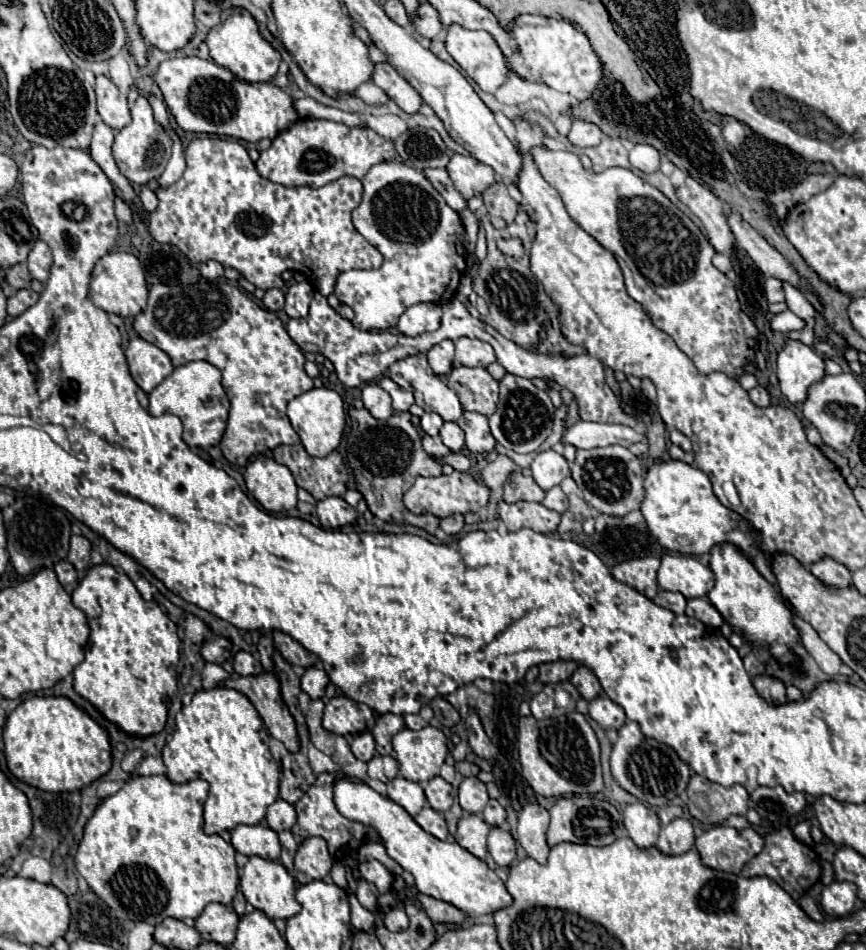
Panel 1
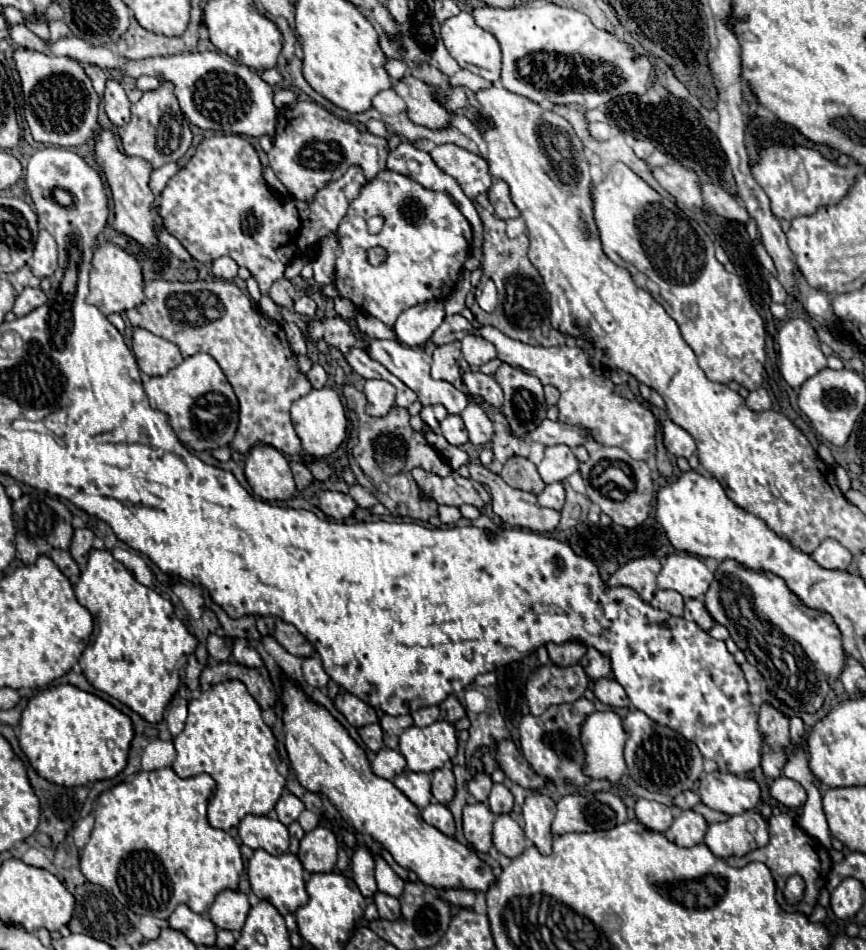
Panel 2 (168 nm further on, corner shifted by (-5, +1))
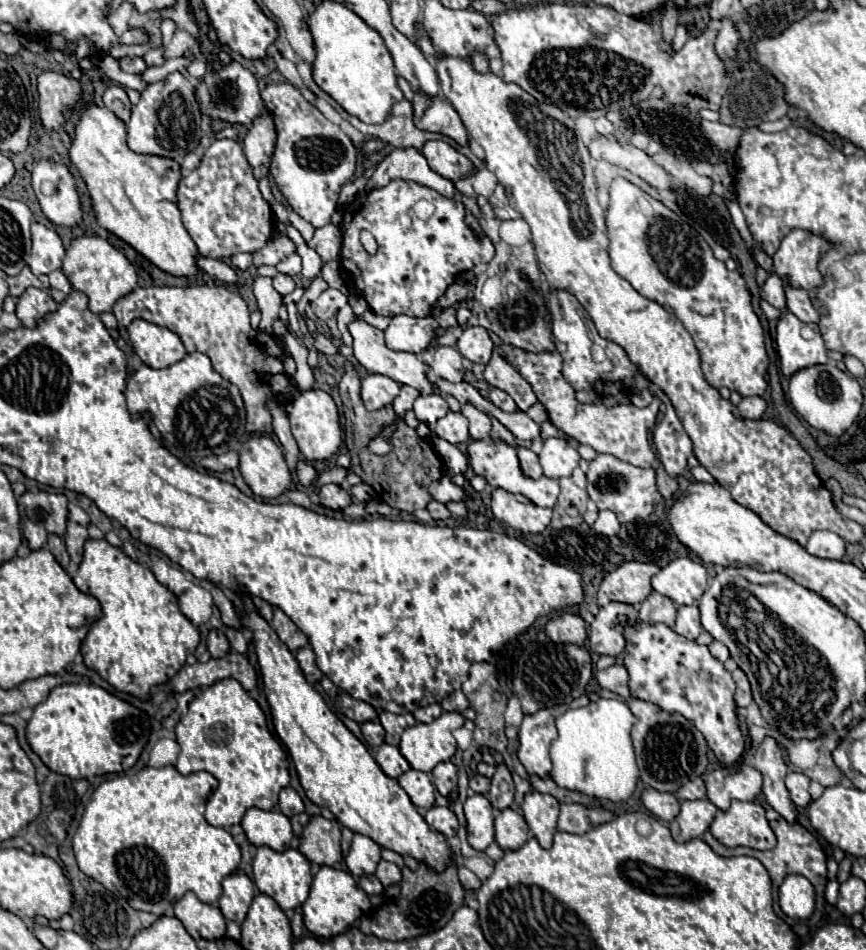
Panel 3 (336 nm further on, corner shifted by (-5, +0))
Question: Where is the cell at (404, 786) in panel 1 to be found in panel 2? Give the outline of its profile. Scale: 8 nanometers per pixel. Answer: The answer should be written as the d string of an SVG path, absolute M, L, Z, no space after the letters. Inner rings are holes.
M404 769L398 777L394 777L394 785L418 807L424 809L432 801L430 793L430 775L428 773L414 773Z

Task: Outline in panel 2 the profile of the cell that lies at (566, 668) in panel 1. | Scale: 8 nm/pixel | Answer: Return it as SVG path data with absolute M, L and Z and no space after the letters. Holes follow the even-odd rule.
M566 641L566 645L546 645L546 649L550 653L550 659L562 667L576 665L586 653L586 645L582 645L580 641Z

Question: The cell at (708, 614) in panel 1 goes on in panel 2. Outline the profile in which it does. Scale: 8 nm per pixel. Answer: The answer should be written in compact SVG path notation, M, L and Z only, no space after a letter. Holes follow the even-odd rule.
M688 599L686 601L686 613L704 631L710 631L716 625L716 621L708 615L708 611L700 599Z

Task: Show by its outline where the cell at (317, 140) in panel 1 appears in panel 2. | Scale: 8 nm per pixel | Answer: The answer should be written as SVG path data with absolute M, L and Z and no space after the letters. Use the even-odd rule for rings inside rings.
M298 99L294 105L280 109L268 159L272 171L294 199L314 201L318 189L340 179L350 165L360 165L366 179L372 181L382 169L386 169L388 153L388 141L384 137L360 131L356 125L334 117L314 101Z

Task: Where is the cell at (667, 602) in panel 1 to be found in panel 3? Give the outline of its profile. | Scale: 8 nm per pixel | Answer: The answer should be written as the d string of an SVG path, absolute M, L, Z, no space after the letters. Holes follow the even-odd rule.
M652 592L650 598L646 598L640 604L640 620L644 622L664 622L666 626L674 626L676 622L676 604L658 592Z

